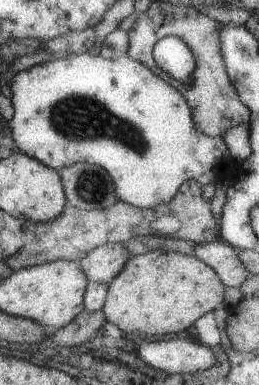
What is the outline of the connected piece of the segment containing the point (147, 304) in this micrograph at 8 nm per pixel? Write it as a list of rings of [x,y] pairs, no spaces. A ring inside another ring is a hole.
[[[152,250],[147,251],[143,254],[136,254],[135,256],[130,256],[130,259],[126,261],[124,267],[114,276],[114,279],[109,281],[109,286],[106,292],[105,302],[101,307],[102,313],[104,314],[105,321],[110,321],[114,323],[119,330],[132,339],[147,338],[149,335],[154,335],[154,337],[160,337],[160,335],[168,335],[168,333],[175,333],[175,335],[184,334],[185,329],[190,327],[201,315],[208,313],[210,311],[215,311],[221,309],[222,293],[224,287],[220,278],[216,275],[213,269],[210,269],[208,265],[202,263],[200,259],[194,256],[187,256],[186,254],[179,254],[176,252],[165,252],[162,250]]]

